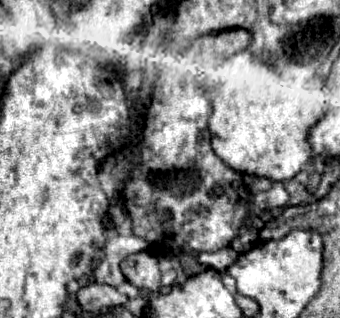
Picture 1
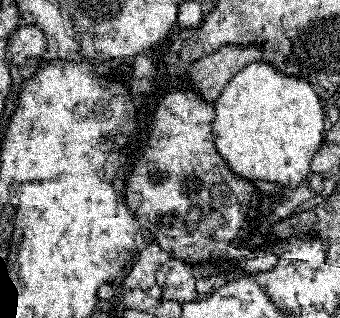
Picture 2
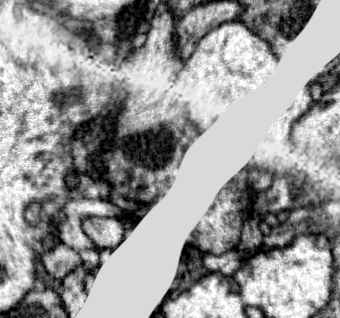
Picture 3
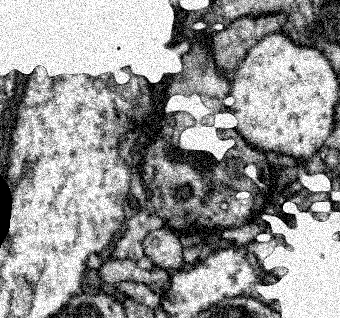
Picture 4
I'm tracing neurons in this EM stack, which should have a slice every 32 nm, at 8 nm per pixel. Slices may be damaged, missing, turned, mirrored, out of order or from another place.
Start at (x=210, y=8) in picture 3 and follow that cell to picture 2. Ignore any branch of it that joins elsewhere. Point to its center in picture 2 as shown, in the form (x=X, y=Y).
(x=210, y=74)

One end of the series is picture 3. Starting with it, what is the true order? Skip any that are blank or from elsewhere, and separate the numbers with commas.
3, 1, 4, 2

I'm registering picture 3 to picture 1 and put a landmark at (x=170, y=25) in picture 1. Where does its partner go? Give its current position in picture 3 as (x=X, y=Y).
(x=167, y=2)

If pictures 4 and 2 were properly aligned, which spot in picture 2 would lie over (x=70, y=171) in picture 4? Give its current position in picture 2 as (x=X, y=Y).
(x=56, y=196)

